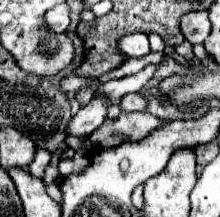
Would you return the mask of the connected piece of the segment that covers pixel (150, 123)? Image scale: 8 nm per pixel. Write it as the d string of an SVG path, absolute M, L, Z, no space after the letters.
M148 111L120 113L118 119L106 119L94 133L90 133L90 141L96 149L114 147L124 141L140 141L162 123L162 119L150 115Z

